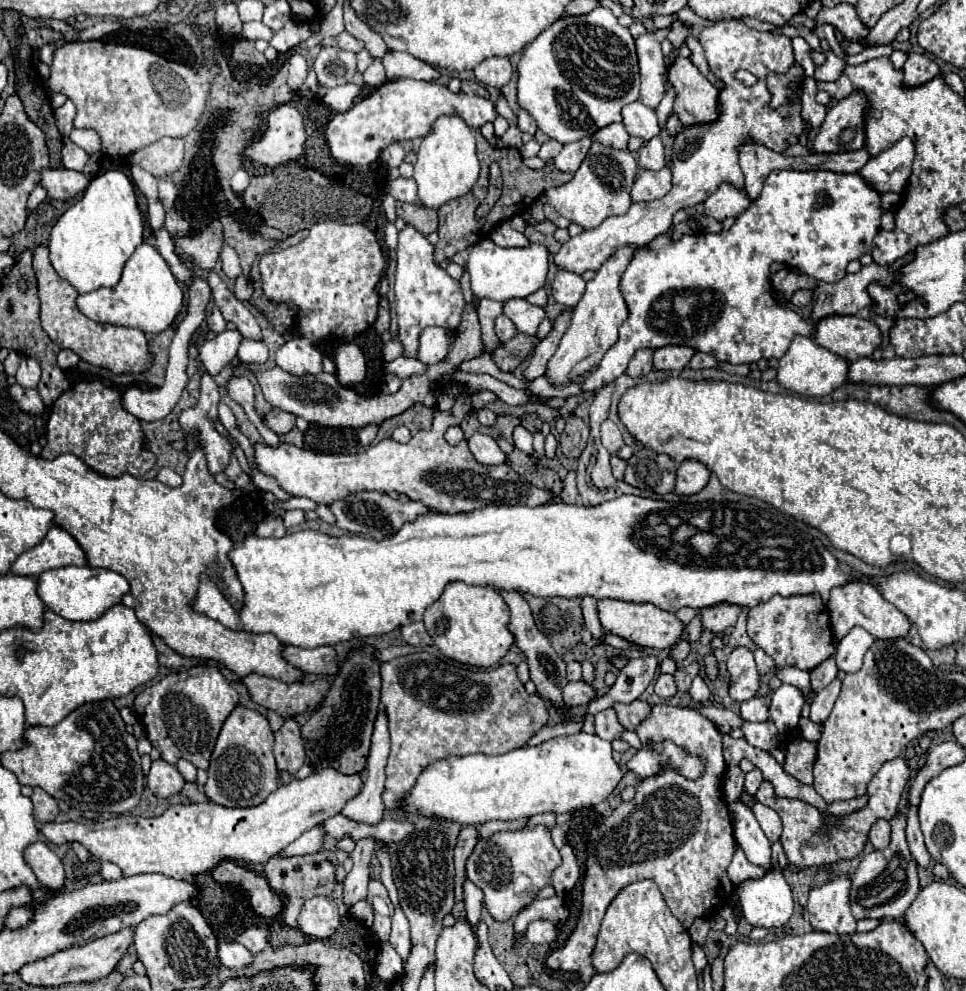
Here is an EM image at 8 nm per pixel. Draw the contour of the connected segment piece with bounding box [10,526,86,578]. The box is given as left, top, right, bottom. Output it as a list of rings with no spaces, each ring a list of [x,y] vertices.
[[[52,526],[40,544],[22,552],[12,564],[10,572],[18,576],[40,576],[46,570],[62,566],[84,566],[84,550],[80,544],[62,528]]]

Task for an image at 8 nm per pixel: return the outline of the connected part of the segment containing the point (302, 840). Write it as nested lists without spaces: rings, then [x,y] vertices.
[[[316,826],[308,832],[304,832],[298,840],[294,840],[292,844],[288,844],[288,848],[282,848],[276,856],[304,856],[304,854],[314,854],[318,852],[320,848],[320,842],[322,842],[322,828]]]

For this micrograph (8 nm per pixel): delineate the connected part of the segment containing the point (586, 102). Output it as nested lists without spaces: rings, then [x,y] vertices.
[[[596,8],[584,16],[566,16],[548,26],[534,42],[530,42],[518,64],[518,104],[530,112],[538,128],[560,144],[576,142],[596,134],[612,122],[620,122],[624,104],[636,102],[640,96],[640,72],[636,42],[628,28],[620,26],[612,10]]]

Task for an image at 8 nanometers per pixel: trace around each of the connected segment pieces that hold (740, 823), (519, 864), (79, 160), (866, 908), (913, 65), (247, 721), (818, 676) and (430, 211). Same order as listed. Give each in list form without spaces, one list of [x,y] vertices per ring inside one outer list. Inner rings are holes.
[[[738,800],[738,802],[728,804],[728,814],[732,820],[734,838],[738,846],[744,850],[746,858],[756,866],[770,868],[770,854],[772,854],[770,842],[766,834],[762,832],[754,812]]]
[[[546,826],[524,828],[516,832],[498,832],[490,838],[482,838],[474,852],[466,862],[466,876],[484,892],[484,906],[496,920],[508,920],[520,912],[520,908],[528,906],[538,890],[542,890],[550,882],[552,870],[560,864],[560,852],[552,842],[550,830]],[[526,876],[530,888],[526,894],[516,892],[516,880]]]
[[[64,138],[64,144],[62,144],[62,166],[68,168],[68,170],[82,170],[84,164],[88,162],[88,154],[78,148],[70,138]]]
[[[902,810],[898,816],[890,820],[892,826],[892,842],[884,850],[874,850],[866,854],[852,874],[852,888],[850,888],[850,908],[856,920],[860,918],[902,918],[904,912],[910,908],[910,904],[916,900],[916,894],[920,892],[918,884],[918,872],[916,862],[908,850],[904,828],[906,828],[906,810]]]
[[[910,54],[906,64],[904,64],[904,86],[906,88],[916,88],[926,84],[928,80],[936,78],[940,74],[938,66],[934,60],[922,54]]]
[[[236,706],[226,718],[214,746],[214,750],[228,750],[228,760],[224,760],[224,756],[218,758],[212,756],[208,768],[208,782],[204,786],[208,800],[220,806],[262,804],[266,796],[278,788],[278,768],[276,768],[272,748],[274,748],[274,734],[270,730],[268,720],[256,710]]]
[[[830,656],[810,672],[810,688],[812,688],[812,692],[816,694],[816,692],[824,690],[836,676],[838,676],[838,666],[836,666],[836,660]]]
[[[398,202],[396,212],[400,218],[404,218],[404,222],[412,224],[418,232],[422,232],[426,236],[430,232],[436,232],[436,228],[438,228],[438,216],[436,216],[434,208],[424,208],[418,202],[412,202],[412,204],[400,204]]]

